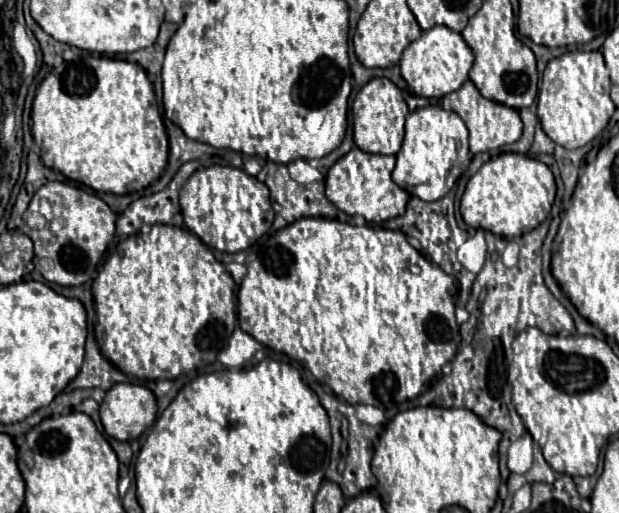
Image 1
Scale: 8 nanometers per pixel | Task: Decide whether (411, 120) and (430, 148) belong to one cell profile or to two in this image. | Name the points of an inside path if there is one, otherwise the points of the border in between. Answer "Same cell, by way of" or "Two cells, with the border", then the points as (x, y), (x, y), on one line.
Same cell, by way of (416, 132), (418, 140), (423, 150)

